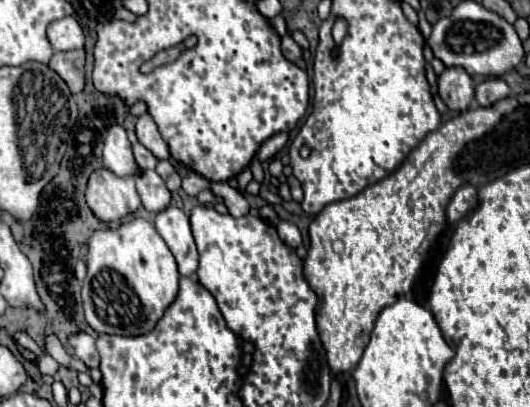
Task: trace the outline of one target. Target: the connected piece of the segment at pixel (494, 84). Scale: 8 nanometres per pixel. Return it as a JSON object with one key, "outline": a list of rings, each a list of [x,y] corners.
{"outline":[[[487,79],[475,85],[475,99],[481,107],[489,107],[497,99],[503,99],[505,95],[509,95],[509,87],[503,79]]]}

